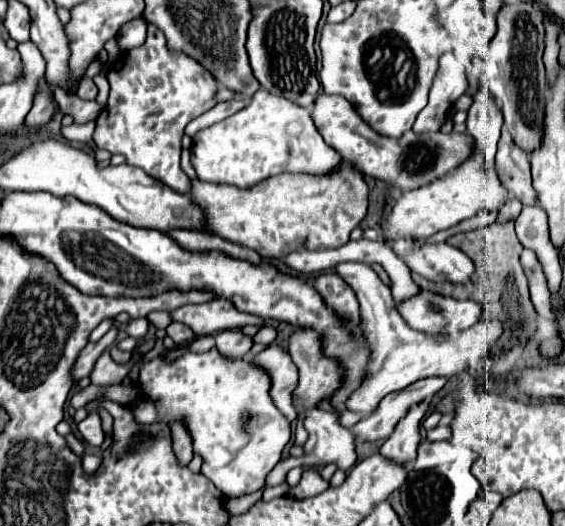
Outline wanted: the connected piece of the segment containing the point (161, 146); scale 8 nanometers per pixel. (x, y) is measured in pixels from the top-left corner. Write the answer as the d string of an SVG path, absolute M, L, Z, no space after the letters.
M148 25L146 41L122 55L108 71L110 99L96 119L94 141L100 149L124 155L126 163L144 169L178 193L190 191L190 179L180 167L186 125L216 105L218 79L184 51L168 47L166 35Z

